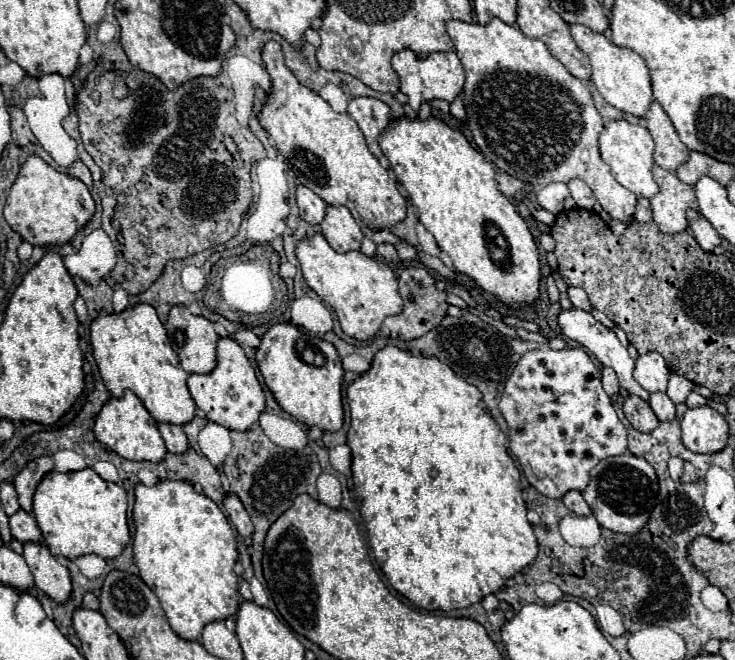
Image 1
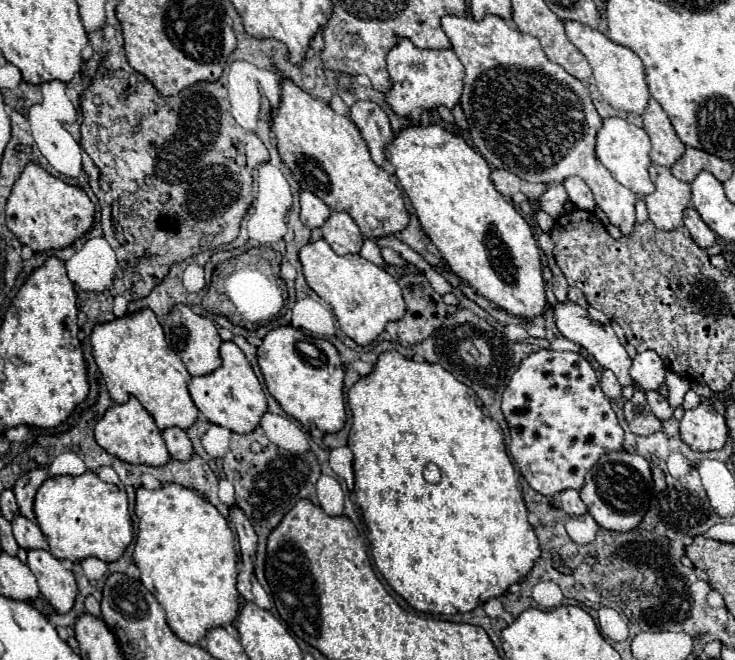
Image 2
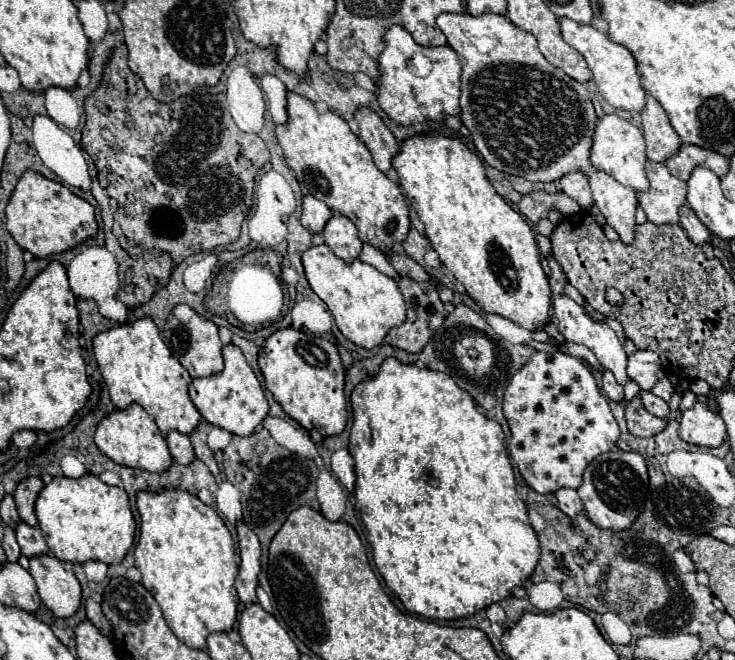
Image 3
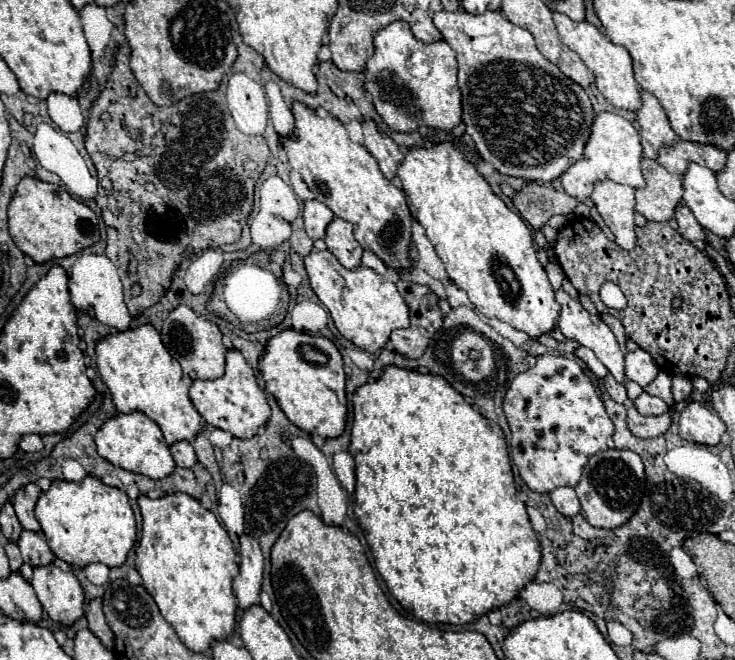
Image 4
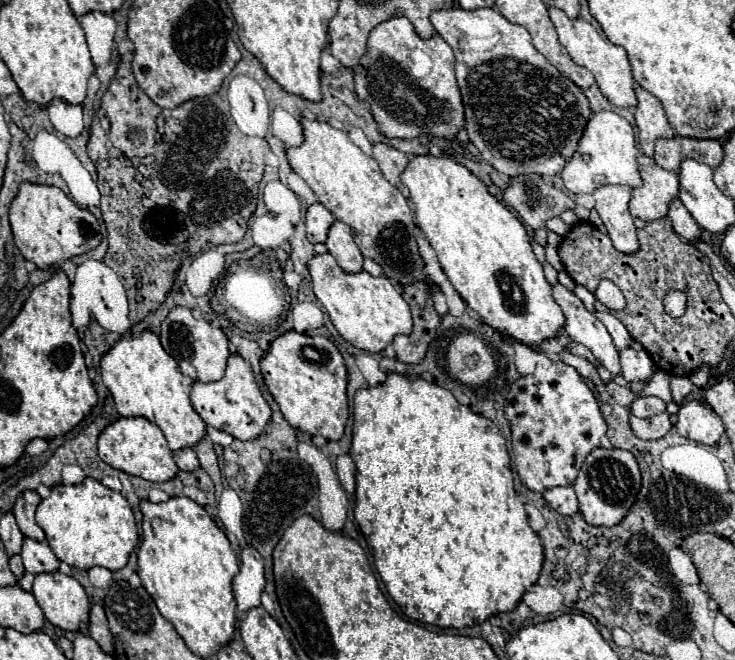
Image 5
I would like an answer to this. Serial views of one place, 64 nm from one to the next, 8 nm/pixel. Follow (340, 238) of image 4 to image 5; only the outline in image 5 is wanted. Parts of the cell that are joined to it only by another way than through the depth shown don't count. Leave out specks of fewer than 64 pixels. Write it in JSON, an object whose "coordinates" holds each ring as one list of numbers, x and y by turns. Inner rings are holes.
{"coordinates":[[334,222,330,226,330,232,328,232,328,240,326,240,326,246,328,246,328,252,336,258,338,266,348,272,348,274,356,274,362,270,362,254,352,238,352,232,350,232,350,226,346,226,344,222]]}

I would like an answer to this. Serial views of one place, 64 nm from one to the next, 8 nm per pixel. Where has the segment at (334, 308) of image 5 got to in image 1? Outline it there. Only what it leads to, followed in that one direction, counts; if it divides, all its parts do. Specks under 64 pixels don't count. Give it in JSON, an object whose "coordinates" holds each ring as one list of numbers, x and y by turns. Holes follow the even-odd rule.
{"coordinates":[[322,234,304,238,296,248,296,256,306,284,332,306,344,334,350,338,364,342,380,330,386,316,396,316,402,312,398,280,382,260,368,258,362,252,338,254,330,248]]}

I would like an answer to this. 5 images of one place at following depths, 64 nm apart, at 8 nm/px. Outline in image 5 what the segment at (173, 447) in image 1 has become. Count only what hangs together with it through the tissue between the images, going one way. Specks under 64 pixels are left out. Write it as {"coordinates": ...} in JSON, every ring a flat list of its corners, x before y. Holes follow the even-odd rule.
{"coordinates":[[184,448,184,450,180,450,180,452,174,452,174,460,176,460,178,468,184,470,184,472,194,472,196,468,200,468,198,456,194,454,192,448]]}

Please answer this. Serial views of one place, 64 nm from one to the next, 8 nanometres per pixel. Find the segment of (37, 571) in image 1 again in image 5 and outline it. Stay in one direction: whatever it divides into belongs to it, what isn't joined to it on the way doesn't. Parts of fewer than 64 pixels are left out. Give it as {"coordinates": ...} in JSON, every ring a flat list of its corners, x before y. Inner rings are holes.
{"coordinates":[[62,572,36,576,34,598,44,612,44,618,62,630,80,632,80,624,90,624,88,596,72,576]]}

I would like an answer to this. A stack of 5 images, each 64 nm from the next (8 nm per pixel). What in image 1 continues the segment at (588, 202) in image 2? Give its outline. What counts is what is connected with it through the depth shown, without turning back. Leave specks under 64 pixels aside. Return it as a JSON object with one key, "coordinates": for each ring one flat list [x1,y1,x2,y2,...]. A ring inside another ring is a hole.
{"coordinates":[[574,178,574,180,568,182,568,188,570,188,570,196,574,198,574,202,576,202,578,208,592,210,592,206,594,206,594,194,592,194,592,190,588,188,588,184,584,180]]}

